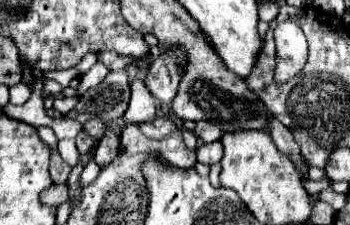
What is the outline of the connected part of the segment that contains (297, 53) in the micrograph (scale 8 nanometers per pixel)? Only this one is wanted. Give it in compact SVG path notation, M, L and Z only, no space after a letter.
M281 22L275 28L277 44L277 68L275 80L287 82L293 78L307 62L307 40L303 30L295 22Z

